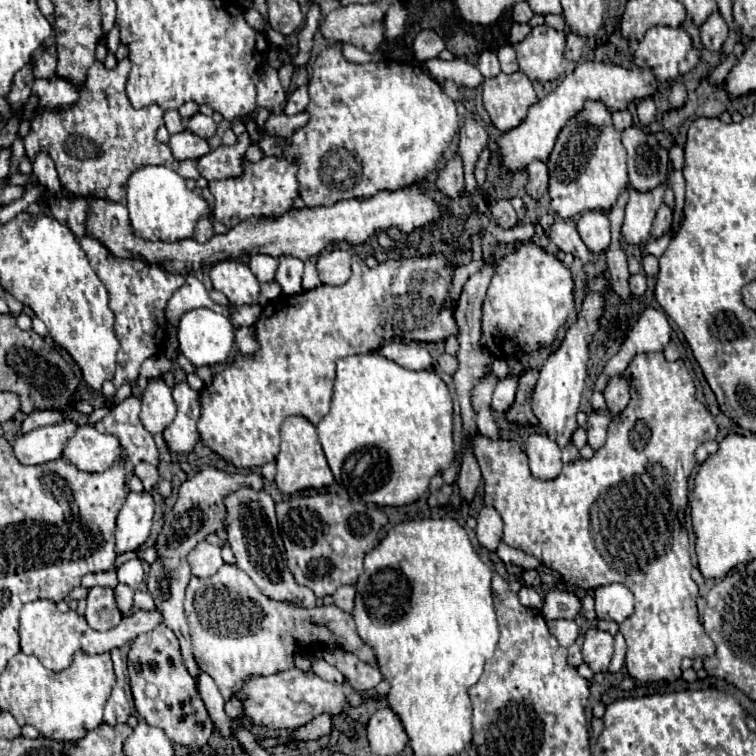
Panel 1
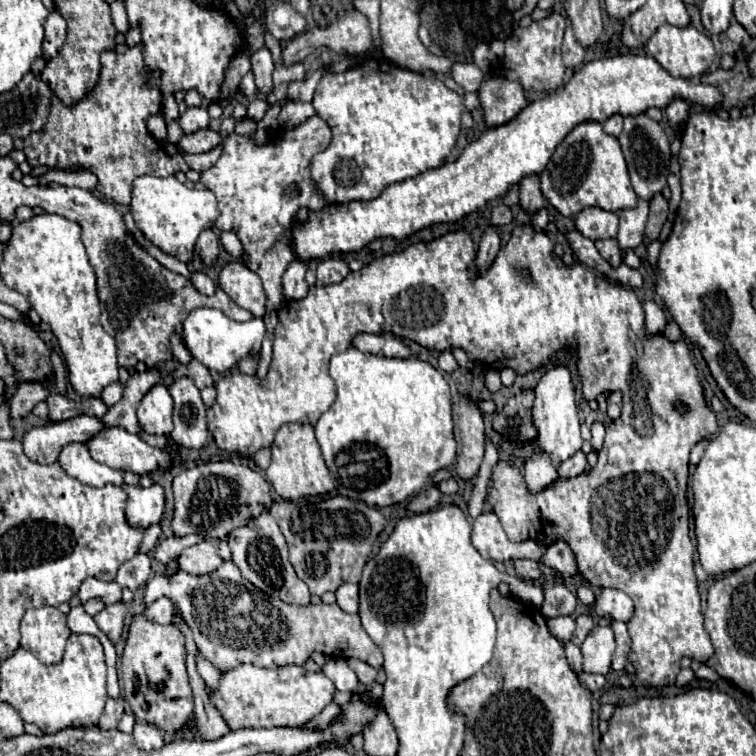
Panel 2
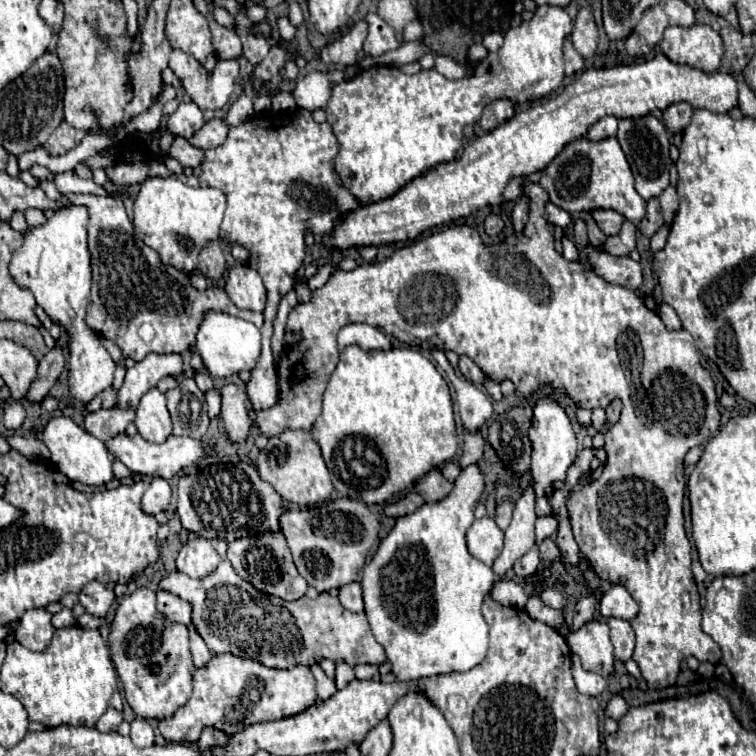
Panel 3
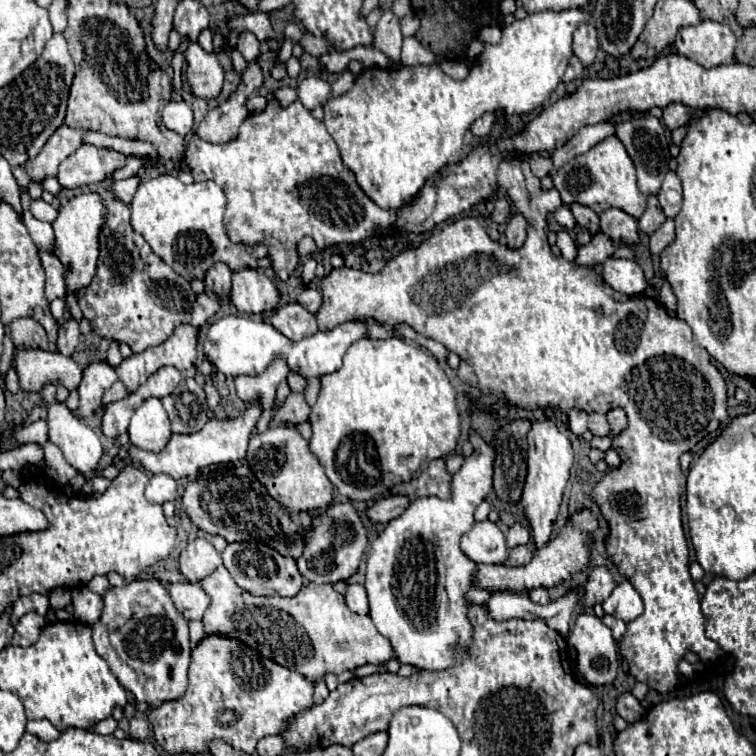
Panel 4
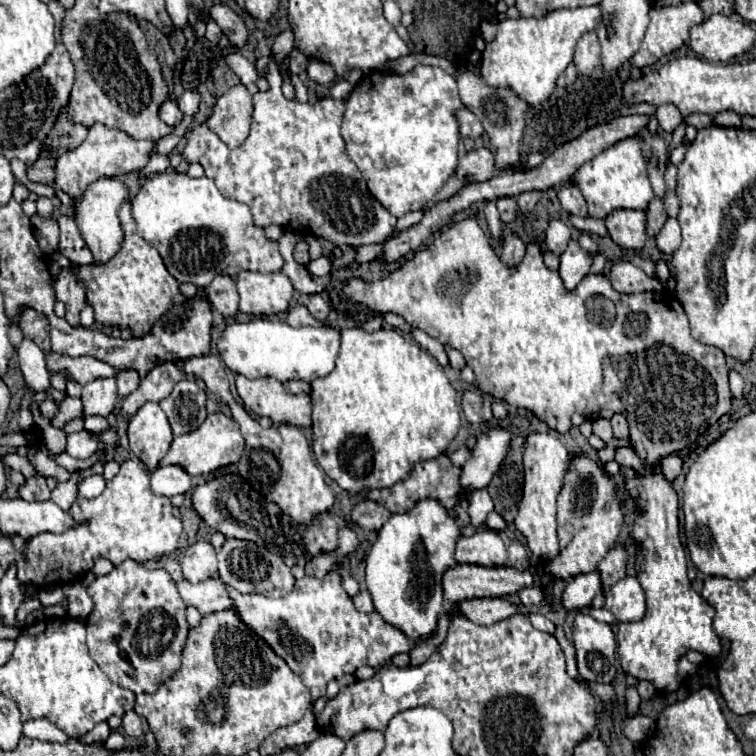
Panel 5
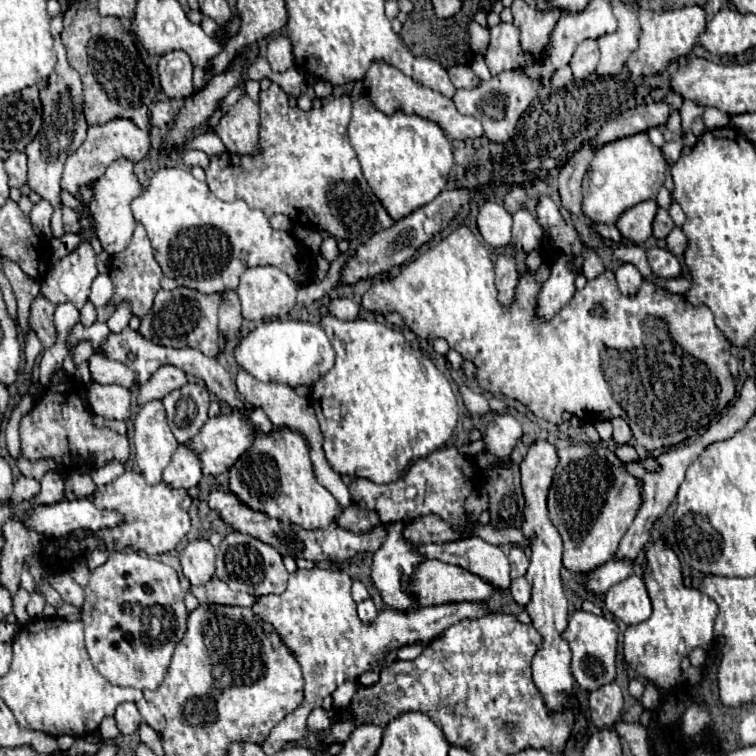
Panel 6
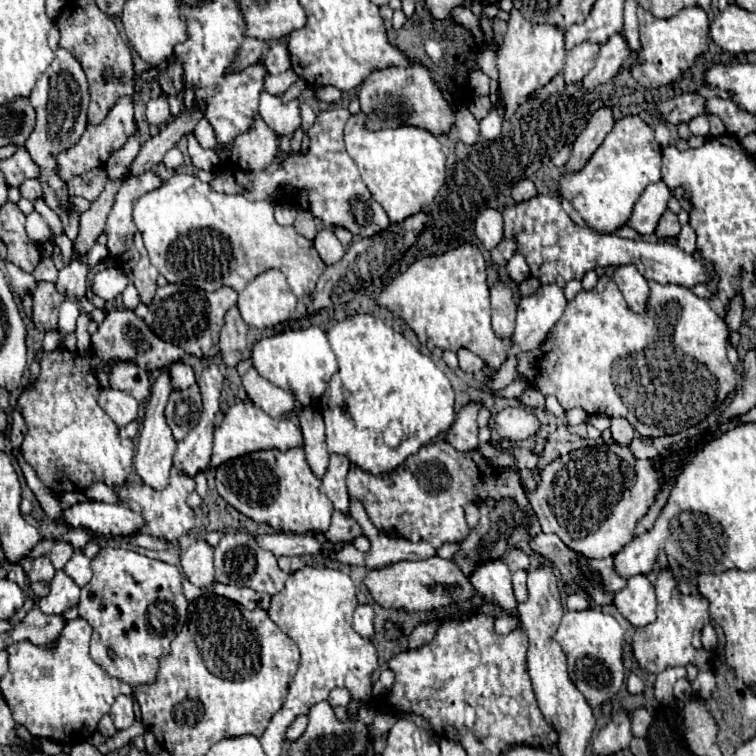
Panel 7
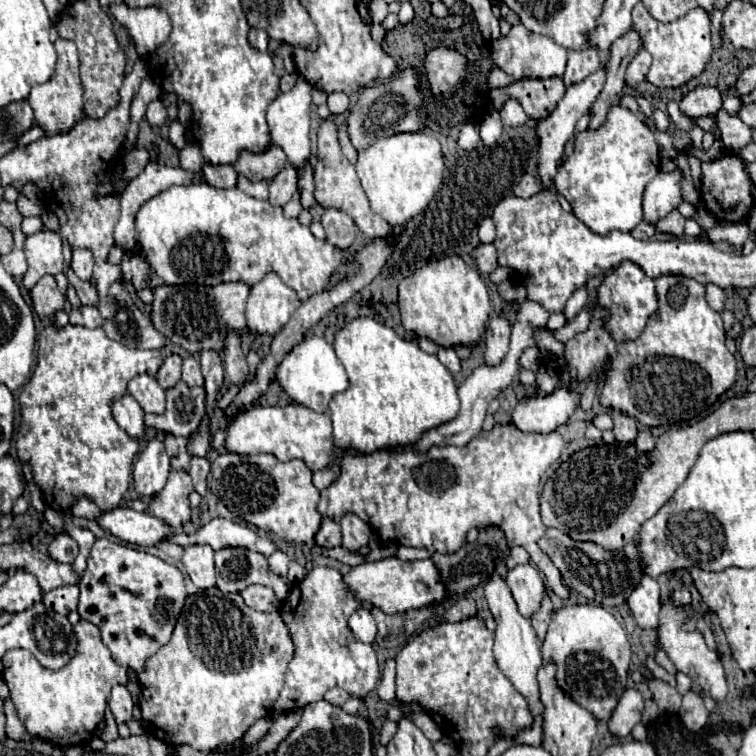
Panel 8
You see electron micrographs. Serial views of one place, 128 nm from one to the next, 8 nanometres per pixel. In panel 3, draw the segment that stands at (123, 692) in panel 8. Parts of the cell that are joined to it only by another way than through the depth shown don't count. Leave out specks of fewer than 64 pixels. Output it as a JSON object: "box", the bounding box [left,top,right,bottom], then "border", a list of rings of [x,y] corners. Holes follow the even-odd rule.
{"box":[130,718,154,748],"border":[[[136,718],[130,726],[132,726],[130,738],[132,738],[132,742],[138,748],[146,748],[146,746],[152,746],[154,744],[154,730],[152,730],[152,726],[146,720]]]}

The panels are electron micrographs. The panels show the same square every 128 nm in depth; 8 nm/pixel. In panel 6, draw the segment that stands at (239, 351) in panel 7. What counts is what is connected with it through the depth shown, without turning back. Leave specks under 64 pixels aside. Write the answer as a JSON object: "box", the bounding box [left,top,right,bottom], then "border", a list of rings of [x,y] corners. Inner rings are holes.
{"box":[220,292,242,340],"border":[[[224,292],[224,300],[220,304],[220,332],[226,340],[232,340],[240,334],[242,314],[240,314],[240,300],[236,292]]]}

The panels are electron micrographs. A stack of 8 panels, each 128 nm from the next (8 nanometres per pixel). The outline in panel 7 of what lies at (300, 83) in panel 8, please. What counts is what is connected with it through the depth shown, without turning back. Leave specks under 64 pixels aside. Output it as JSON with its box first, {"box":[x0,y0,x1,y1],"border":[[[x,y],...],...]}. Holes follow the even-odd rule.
{"box":[260,91,302,138],"border":[[[264,91],[264,96],[260,98],[260,116],[266,126],[276,132],[276,136],[292,138],[302,124],[300,100],[294,98],[290,102],[284,102],[282,98]]]}

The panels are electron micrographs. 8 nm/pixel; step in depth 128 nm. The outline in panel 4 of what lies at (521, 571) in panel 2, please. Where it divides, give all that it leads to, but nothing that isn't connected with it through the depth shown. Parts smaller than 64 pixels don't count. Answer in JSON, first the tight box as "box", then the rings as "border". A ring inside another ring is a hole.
{"box":[506,546,534,566],"border":[[[514,546],[508,552],[506,564],[508,566],[524,566],[524,564],[528,564],[528,560],[532,560],[532,556],[534,554],[532,554],[532,550],[528,546]]]}

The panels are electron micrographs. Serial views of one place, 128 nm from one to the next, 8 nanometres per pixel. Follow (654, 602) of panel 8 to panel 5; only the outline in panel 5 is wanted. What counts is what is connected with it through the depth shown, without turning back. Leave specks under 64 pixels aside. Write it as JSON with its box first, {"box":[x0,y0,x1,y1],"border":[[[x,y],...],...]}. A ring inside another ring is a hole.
{"box":[606,576,646,622],"border":[[[626,576],[618,580],[606,592],[606,610],[610,610],[618,622],[638,622],[646,612],[646,596],[636,578]]]}

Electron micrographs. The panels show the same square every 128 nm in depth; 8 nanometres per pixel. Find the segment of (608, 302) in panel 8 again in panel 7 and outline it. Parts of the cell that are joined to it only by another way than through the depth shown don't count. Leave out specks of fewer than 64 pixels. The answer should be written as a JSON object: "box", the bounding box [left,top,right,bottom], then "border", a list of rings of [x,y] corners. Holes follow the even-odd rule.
{"box":[612,264,650,314],"border":[[[634,264],[618,266],[612,274],[612,280],[620,288],[628,308],[642,314],[646,310],[646,304],[648,304],[650,288],[648,288],[646,278],[638,272],[638,268]]]}

